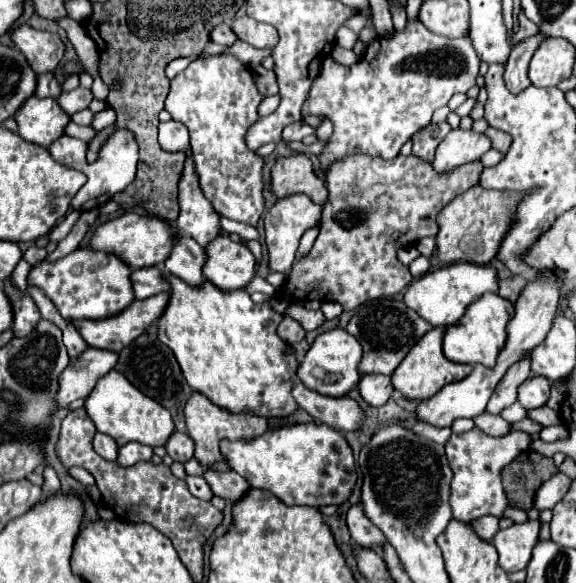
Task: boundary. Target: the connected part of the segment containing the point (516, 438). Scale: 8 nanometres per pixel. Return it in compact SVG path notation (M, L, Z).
M473 428L463 434L453 434L445 444L445 454L453 470L453 480L451 480L453 518L461 522L471 522L487 514L499 518L507 508L507 496L501 486L501 470L509 462L513 462L515 456L519 456L519 452L529 450L529 444L531 438L525 432L509 432L501 438L493 438L481 432L479 428Z

